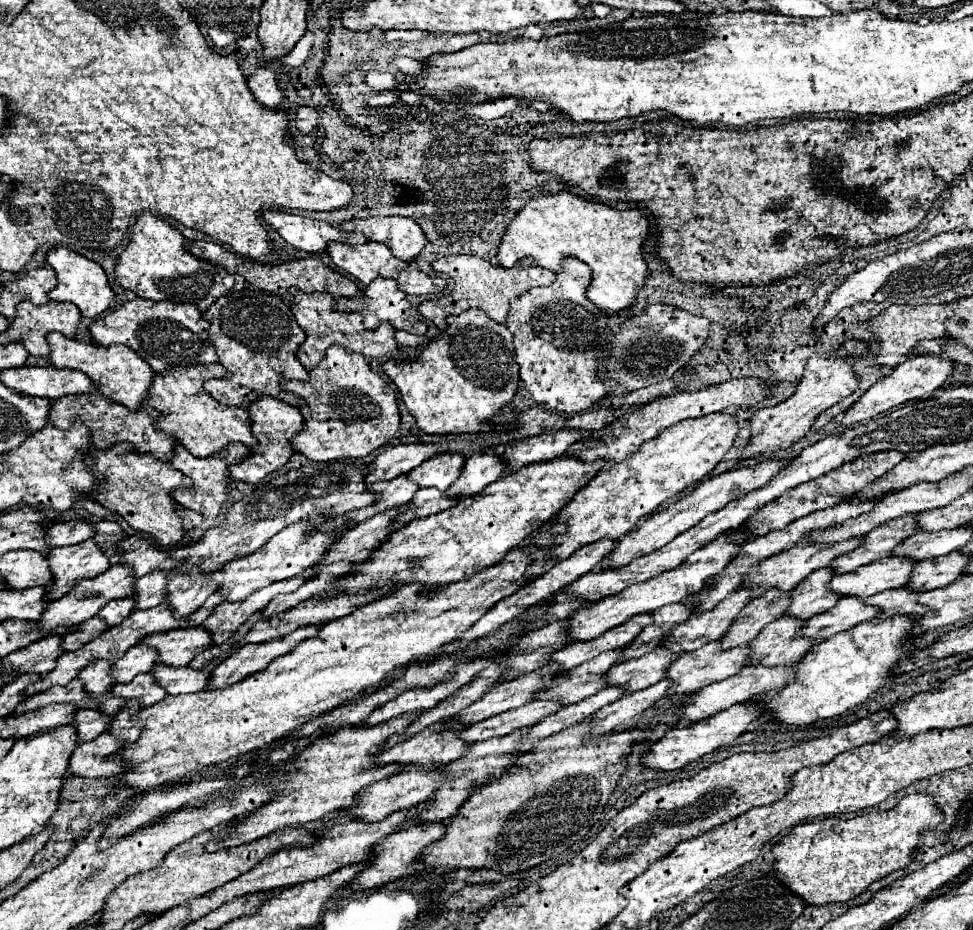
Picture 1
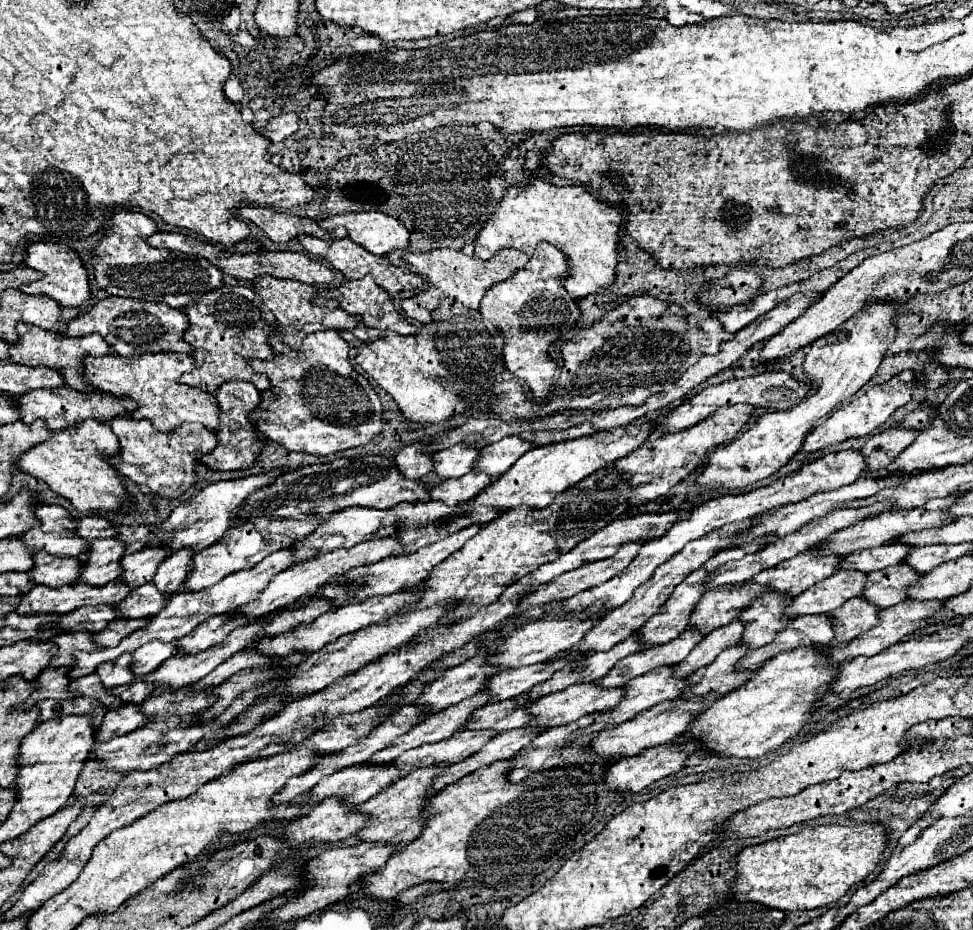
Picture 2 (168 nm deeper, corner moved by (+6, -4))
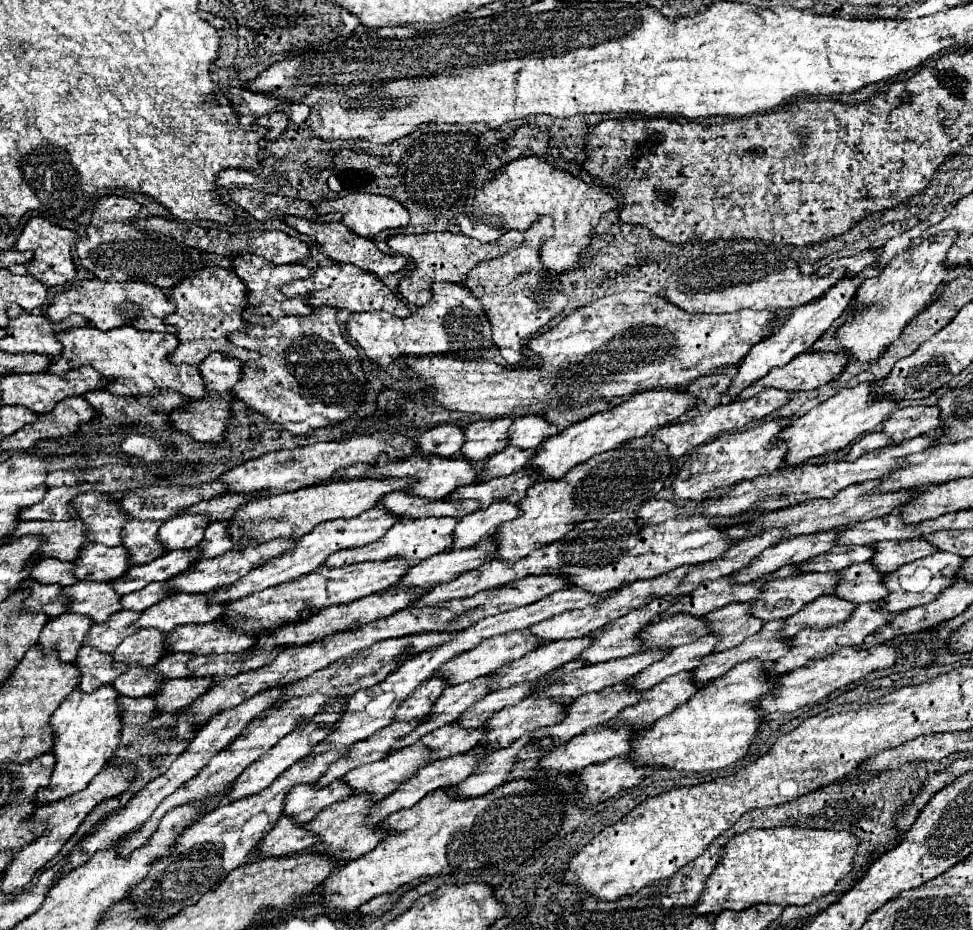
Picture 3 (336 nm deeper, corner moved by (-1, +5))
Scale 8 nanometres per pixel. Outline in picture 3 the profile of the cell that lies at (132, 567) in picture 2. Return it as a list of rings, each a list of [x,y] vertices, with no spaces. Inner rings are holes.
[[[180,515],[168,519],[158,531],[158,541],[164,551],[176,549],[192,549],[200,543],[200,535],[204,535],[204,527],[208,527],[208,517],[204,515]]]

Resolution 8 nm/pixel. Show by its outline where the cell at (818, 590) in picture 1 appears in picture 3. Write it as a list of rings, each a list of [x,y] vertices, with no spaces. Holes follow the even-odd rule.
[[[730,603],[712,611],[706,619],[712,623],[712,633],[722,637],[716,645],[718,651],[738,647],[746,637],[760,633],[764,627],[764,621],[752,615],[752,603]]]

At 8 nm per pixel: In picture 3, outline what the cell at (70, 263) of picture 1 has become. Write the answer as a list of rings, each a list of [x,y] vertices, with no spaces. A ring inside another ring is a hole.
[[[30,219],[26,223],[22,235],[18,237],[16,249],[30,249],[34,253],[34,259],[28,265],[16,265],[10,271],[18,273],[18,275],[32,275],[48,287],[70,285],[76,279],[76,265],[72,259],[72,247],[76,245],[76,241],[78,241],[78,235],[75,231],[52,225],[46,219]]]

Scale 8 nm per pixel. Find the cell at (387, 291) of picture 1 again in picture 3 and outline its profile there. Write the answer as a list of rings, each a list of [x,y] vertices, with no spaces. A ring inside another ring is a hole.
[[[332,265],[320,267],[310,279],[302,279],[296,283],[288,283],[282,287],[284,295],[288,297],[308,297],[312,307],[334,307],[334,309],[348,309],[352,313],[392,313],[396,317],[408,317],[408,305],[398,299],[374,273],[358,271],[354,265]]]

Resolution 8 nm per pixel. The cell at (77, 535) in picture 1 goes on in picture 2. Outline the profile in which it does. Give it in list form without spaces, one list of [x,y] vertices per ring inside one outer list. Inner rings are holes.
[[[85,516],[81,518],[79,522],[79,528],[77,528],[77,534],[85,540],[95,540],[95,538],[111,538],[111,536],[117,536],[117,530],[115,526],[103,518],[103,516]]]

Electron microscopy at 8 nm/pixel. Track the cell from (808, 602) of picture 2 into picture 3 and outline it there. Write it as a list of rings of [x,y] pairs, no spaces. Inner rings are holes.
[[[830,571],[830,573],[808,573],[808,575],[800,575],[800,579],[778,579],[776,583],[768,583],[768,591],[764,591],[764,597],[754,601],[756,603],[756,617],[762,621],[786,619],[786,617],[794,615],[796,611],[804,609],[814,599],[832,593],[840,585],[840,581],[842,581],[840,573]]]

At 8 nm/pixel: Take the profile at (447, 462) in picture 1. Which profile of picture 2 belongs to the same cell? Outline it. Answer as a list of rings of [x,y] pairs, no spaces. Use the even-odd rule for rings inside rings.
[[[465,442],[443,448],[433,454],[435,474],[443,480],[465,476],[467,472],[473,470],[473,464],[475,464],[479,452],[481,452],[479,444],[465,444]]]

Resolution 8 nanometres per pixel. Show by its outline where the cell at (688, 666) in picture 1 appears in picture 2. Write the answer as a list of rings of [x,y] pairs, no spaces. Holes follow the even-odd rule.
[[[661,666],[661,668],[655,668],[653,672],[647,672],[645,676],[637,676],[625,684],[625,700],[621,700],[621,704],[617,704],[617,708],[599,714],[591,726],[579,730],[575,736],[593,734],[607,726],[627,722],[633,716],[637,716],[639,712],[649,710],[651,706],[655,706],[663,700],[679,698],[681,690],[685,686],[687,684],[683,678],[671,676],[671,666]]]

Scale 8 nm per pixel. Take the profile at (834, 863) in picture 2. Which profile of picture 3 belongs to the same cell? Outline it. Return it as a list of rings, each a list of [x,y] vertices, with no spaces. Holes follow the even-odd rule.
[[[806,827],[748,829],[742,835],[734,835],[724,847],[724,855],[696,903],[696,913],[720,913],[722,909],[742,911],[756,903],[806,905],[834,891],[836,883],[852,871],[858,845],[860,839],[850,831]]]

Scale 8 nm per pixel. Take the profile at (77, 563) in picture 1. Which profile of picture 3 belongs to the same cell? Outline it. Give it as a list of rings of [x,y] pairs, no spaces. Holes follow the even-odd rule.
[[[128,521],[122,529],[122,547],[128,551],[130,563],[144,565],[160,557],[160,543],[156,543],[156,531],[160,529],[160,521]]]

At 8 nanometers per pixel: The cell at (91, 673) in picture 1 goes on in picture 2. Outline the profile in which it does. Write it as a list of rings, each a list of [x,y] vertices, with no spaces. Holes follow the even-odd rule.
[[[123,654],[123,656],[125,656],[125,666],[121,666],[119,662],[105,662],[97,668],[97,674],[101,676],[105,688],[115,688],[121,684],[129,684],[133,680],[131,654]]]

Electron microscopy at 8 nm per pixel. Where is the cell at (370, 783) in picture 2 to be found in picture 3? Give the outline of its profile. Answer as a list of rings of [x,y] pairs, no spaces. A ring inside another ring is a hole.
[[[336,779],[326,787],[298,785],[288,793],[288,803],[284,803],[284,813],[296,815],[302,823],[312,821],[322,809],[330,807],[352,795],[352,787],[344,779]]]

